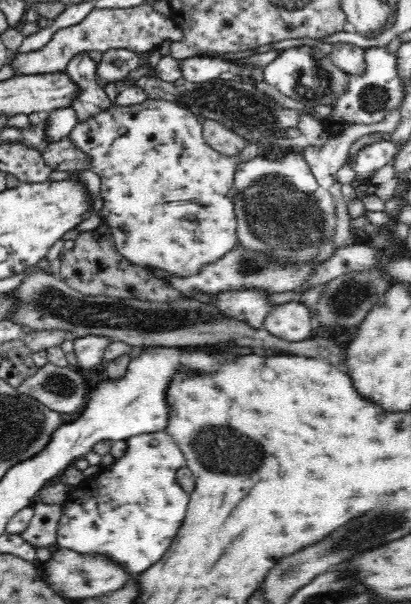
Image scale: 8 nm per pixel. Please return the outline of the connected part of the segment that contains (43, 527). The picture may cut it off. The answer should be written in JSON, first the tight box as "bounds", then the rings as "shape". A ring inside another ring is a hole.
{"bounds":[22,500,65,548],"shape":[[[37,500],[33,505],[33,517],[30,526],[22,534],[34,546],[56,548],[57,526],[62,518],[65,507],[57,503],[44,503]]]}

